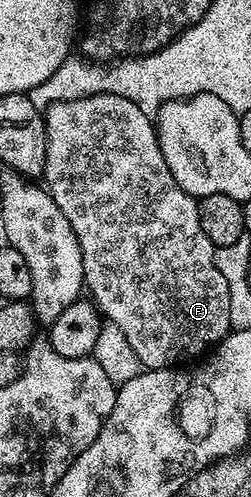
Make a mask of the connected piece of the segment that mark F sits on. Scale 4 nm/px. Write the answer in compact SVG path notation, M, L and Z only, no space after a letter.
M94 94L86 98L74 98L70 102L54 102L43 113L46 126L46 166L43 183L48 193L58 202L58 210L66 214L66 222L74 230L78 238L78 246L82 246L82 266L84 267L84 286L101 315L118 326L126 340L137 354L141 367L148 370L173 367L188 362L190 358L207 353L222 341L231 331L230 290L226 278L222 278L222 270L216 265L216 250L210 238L202 231L202 222L198 222L197 197L186 194L178 182L174 182L174 174L170 174L170 166L166 166L166 158L162 158L160 143L156 137L156 125L153 117L143 112L130 98L118 98L118 94Z

